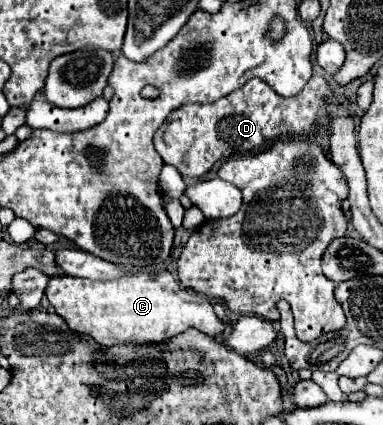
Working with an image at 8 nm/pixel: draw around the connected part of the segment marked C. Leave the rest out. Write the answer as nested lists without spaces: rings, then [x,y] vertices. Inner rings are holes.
[[[137,270],[127,276],[101,282],[73,276],[53,276],[47,286],[47,300],[51,302],[55,312],[65,318],[71,330],[91,336],[101,346],[113,346],[123,342],[149,342],[149,344],[161,342],[173,338],[175,334],[187,330],[189,326],[209,336],[219,336],[223,332],[223,322],[215,316],[209,298],[183,288],[181,282],[175,280],[169,270]]]

